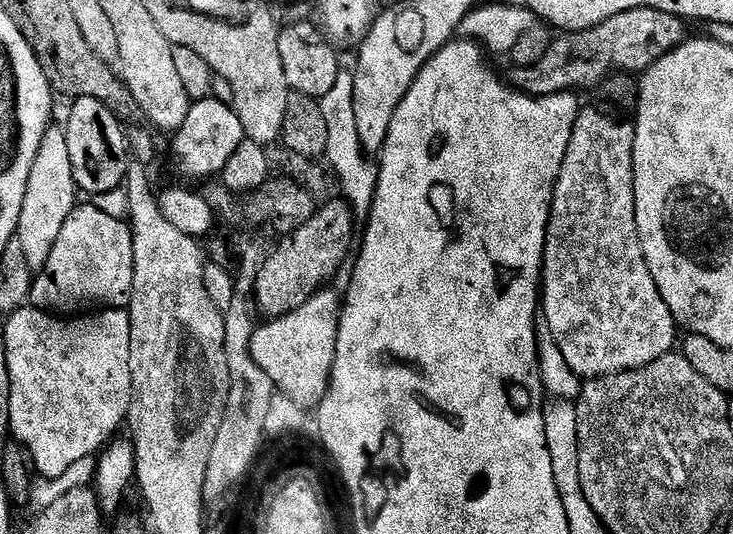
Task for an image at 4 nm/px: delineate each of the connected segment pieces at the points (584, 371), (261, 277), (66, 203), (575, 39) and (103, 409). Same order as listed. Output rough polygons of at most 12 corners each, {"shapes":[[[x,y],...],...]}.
{"shapes":[[[585,107],[542,319],[579,378],[673,351],[642,254],[635,123]],[[347,201],[321,205],[260,265],[268,320],[300,308],[349,259]],[[64,129],[38,146],[15,235],[46,266],[78,206]],[[626,10],[555,37],[504,80],[528,96],[643,74],[686,39],[685,21]],[[25,306],[2,335],[10,426],[43,479],[132,401],[130,313]]]}

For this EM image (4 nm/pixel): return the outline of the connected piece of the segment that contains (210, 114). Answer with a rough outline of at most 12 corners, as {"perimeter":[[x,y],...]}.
{"perimeter":[[197,100],[171,137],[184,176],[219,177],[244,127],[231,104]]}

